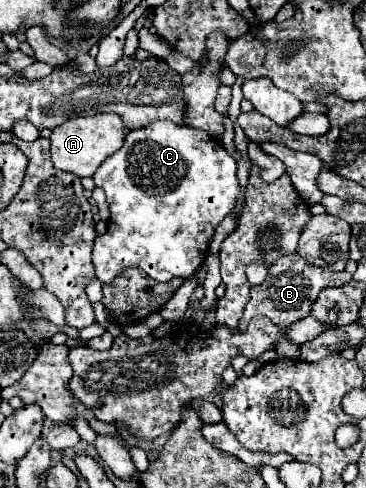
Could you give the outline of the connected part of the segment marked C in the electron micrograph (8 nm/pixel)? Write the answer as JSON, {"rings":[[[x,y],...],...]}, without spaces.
{"rings":[[[155,121],[147,127],[127,131],[123,147],[95,171],[97,187],[107,195],[111,217],[105,235],[97,235],[93,243],[93,265],[97,279],[111,283],[121,271],[129,267],[143,269],[155,281],[169,281],[173,277],[189,279],[203,265],[209,251],[209,239],[225,215],[229,215],[241,195],[235,159],[221,147],[217,139],[201,129],[177,125],[169,121]]]}

